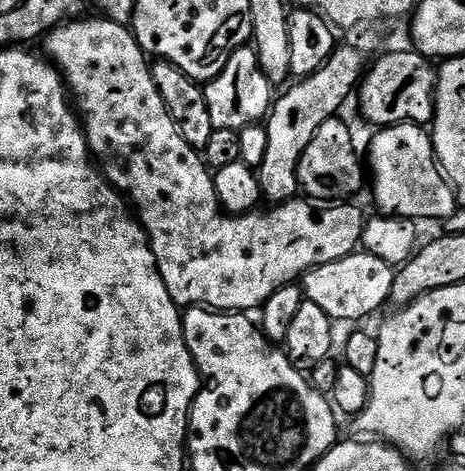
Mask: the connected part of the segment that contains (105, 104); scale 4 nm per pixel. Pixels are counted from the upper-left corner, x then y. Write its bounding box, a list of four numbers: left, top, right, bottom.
[45,19,365,313]

